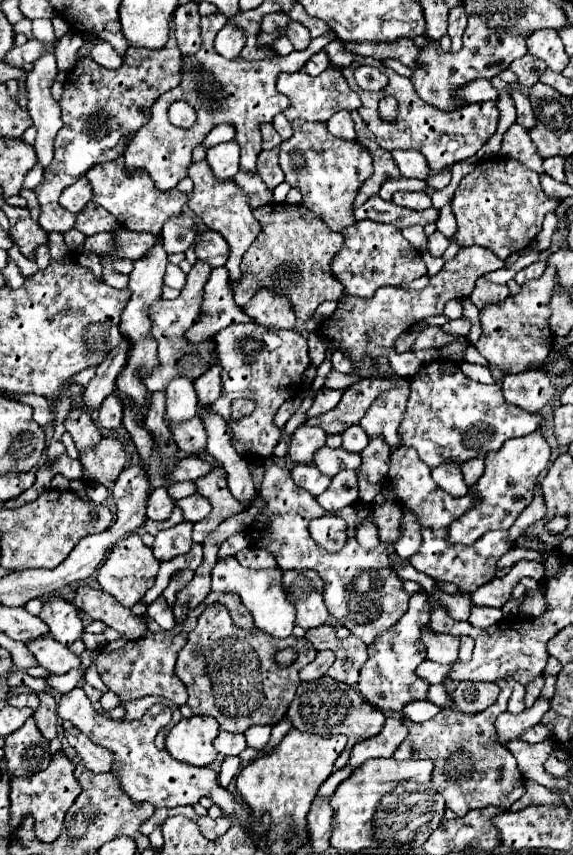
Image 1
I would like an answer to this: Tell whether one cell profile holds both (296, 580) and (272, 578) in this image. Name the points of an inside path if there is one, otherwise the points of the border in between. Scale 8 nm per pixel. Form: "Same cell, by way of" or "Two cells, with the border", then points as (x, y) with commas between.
Two cells, with the border (283, 572), (283, 586), (285, 587), (288, 599), (294, 604), (294, 607), (297, 611), (295, 624)

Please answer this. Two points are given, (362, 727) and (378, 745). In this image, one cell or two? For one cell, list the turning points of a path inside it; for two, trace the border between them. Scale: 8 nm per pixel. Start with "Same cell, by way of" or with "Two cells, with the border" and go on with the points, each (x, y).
Two cells, with the border (348, 766), (354, 745), (366, 739), (371, 739), (374, 735), (378, 735), (382, 727), (384, 727), (388, 715)

